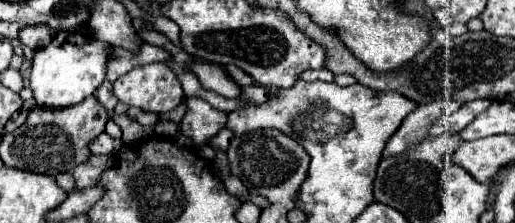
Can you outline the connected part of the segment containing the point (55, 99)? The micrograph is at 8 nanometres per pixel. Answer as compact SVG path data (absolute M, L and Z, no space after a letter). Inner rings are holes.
M56 32L54 40L34 54L30 88L40 108L66 108L88 98L106 78L108 44L82 32Z

